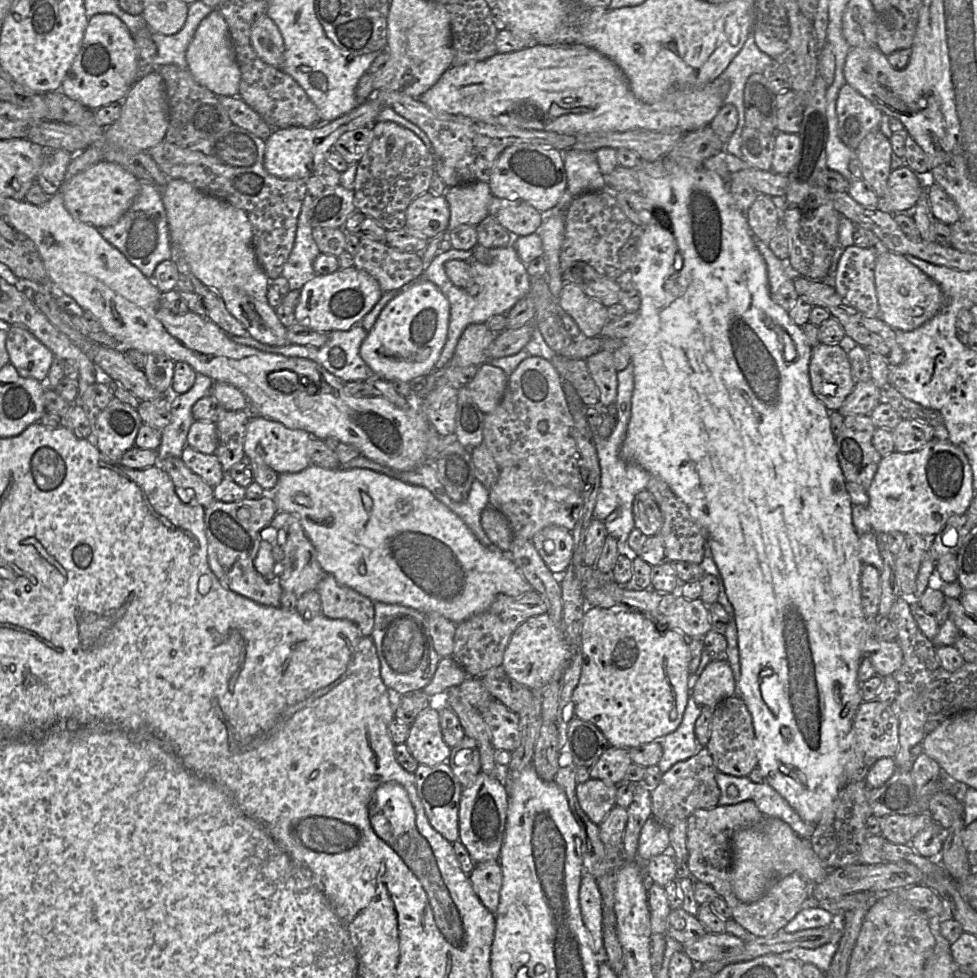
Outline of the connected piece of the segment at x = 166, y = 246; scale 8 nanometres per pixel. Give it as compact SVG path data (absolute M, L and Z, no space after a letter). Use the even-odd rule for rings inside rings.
M140 181L138 195L119 221L112 226L99 228L99 232L148 279L153 279L155 269L162 261L171 258L169 229L162 194L148 181Z

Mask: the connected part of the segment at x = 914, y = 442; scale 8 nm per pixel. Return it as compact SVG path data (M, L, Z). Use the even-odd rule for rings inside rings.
M902 419L892 430L894 450L909 453L921 449L934 438L933 429L918 420Z

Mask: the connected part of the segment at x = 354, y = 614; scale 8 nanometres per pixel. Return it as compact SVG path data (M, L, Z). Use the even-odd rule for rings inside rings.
M326 574L318 583L316 591L320 595L321 613L330 619L347 619L354 622L363 635L371 636L374 626L373 602L344 586Z

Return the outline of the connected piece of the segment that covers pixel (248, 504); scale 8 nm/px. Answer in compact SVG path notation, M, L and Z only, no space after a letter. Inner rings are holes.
M271 494L260 499L244 498L238 502L214 500L205 508L205 534L208 541L208 556L211 570L232 592L257 604L269 607L281 607L283 593L279 582L267 579L255 566L262 529L267 527L277 513L277 506Z

